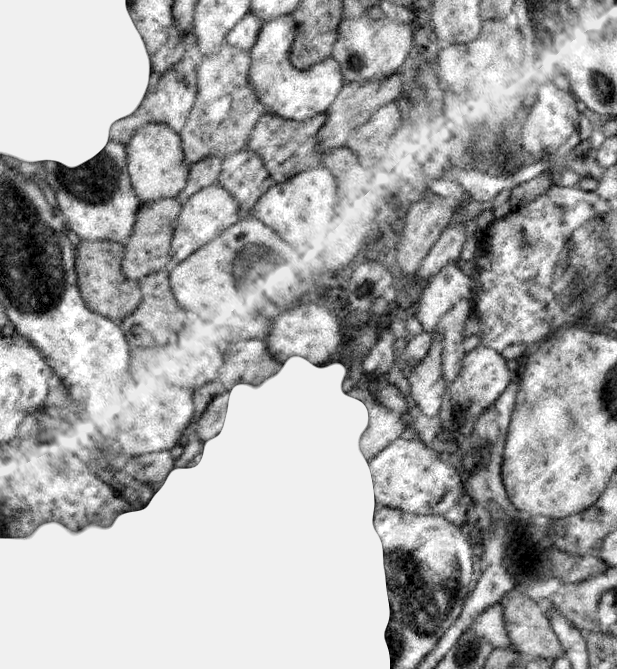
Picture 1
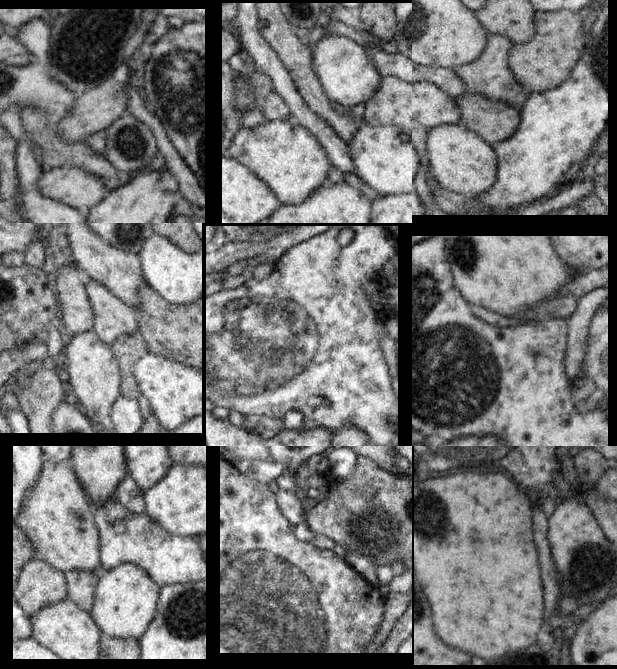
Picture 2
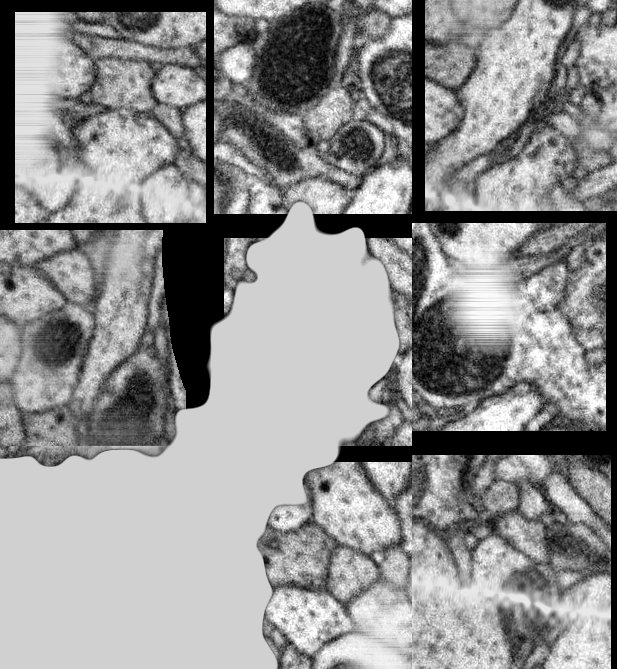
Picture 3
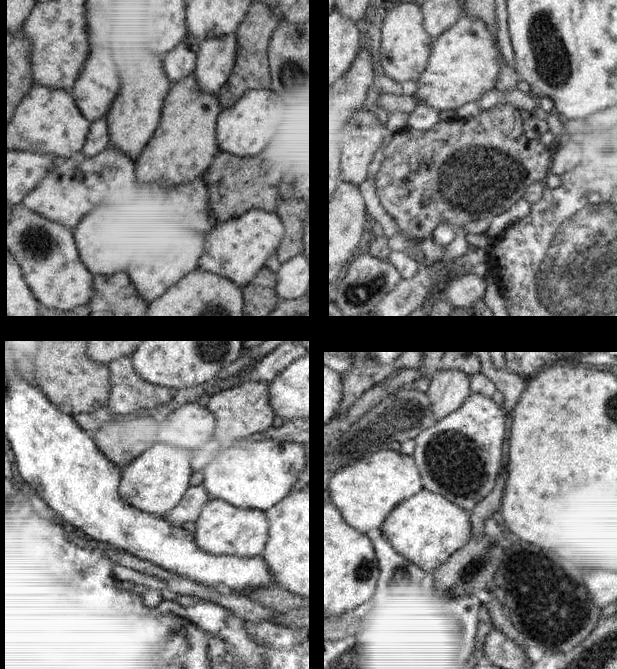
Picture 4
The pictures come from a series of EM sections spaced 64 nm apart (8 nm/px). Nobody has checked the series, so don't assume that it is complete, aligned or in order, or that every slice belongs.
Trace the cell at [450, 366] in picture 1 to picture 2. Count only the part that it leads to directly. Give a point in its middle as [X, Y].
[616, 484]

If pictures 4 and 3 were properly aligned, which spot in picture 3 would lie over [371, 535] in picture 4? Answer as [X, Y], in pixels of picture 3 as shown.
[45, 214]

